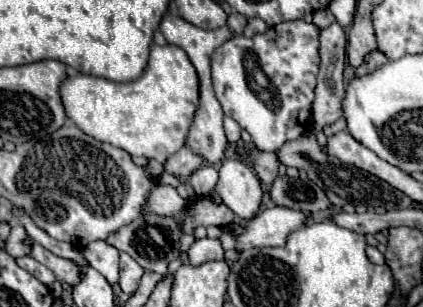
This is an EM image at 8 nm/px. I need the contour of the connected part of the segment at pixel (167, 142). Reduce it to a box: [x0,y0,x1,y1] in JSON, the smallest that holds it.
[61,45,199,163]

